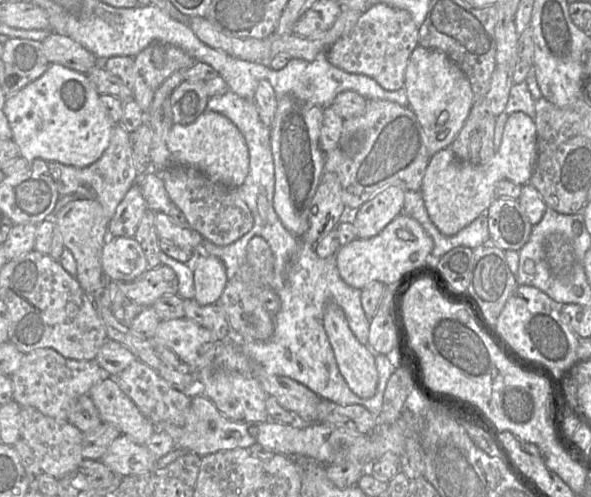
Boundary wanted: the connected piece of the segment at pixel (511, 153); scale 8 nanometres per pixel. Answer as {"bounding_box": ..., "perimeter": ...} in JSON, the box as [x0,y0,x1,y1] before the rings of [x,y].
{"bounding_box":[420,112,537,236],"perimeter":[[[524,112],[509,115],[501,144],[485,164],[460,161],[451,148],[434,154],[427,166],[420,194],[427,214],[442,235],[450,236],[484,214],[498,197],[496,185],[506,179],[518,184],[529,183],[536,160],[537,129],[533,117]]]}

